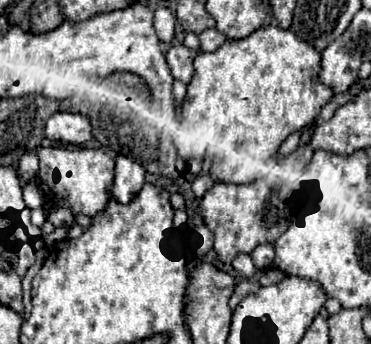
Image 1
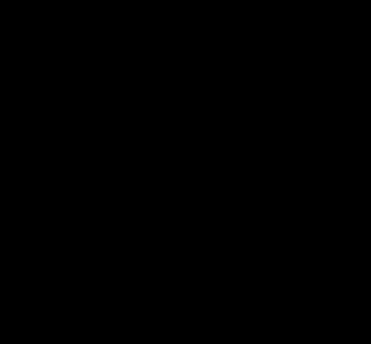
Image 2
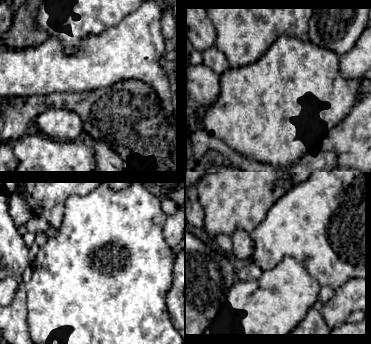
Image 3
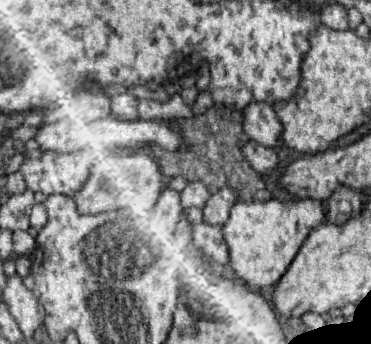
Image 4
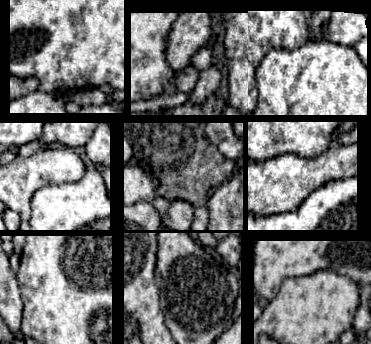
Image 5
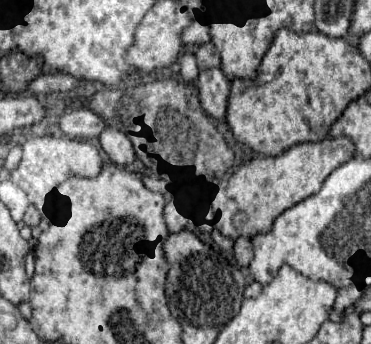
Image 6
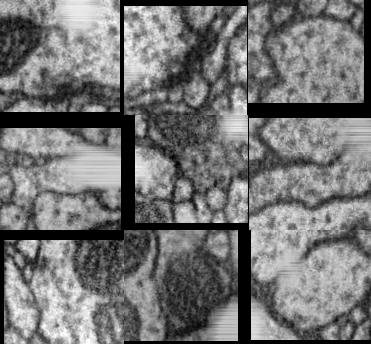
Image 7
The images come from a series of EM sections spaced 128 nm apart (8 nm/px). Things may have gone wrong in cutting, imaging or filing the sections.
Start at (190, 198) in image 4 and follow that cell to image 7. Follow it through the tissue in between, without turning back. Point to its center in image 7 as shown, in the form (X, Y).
(216, 199)

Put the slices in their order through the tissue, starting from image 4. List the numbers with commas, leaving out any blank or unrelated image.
4, 7, 5, 6, 3, 1

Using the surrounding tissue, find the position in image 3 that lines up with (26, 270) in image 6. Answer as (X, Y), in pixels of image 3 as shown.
(24, 280)

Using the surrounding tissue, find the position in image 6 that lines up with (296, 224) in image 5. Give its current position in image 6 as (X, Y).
(311, 217)

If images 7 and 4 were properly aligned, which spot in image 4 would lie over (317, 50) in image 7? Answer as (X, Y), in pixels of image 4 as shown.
(319, 56)

